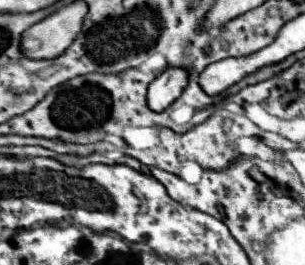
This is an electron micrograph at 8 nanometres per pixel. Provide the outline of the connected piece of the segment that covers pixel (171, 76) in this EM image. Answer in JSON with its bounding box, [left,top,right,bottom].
[148,67,188,111]

